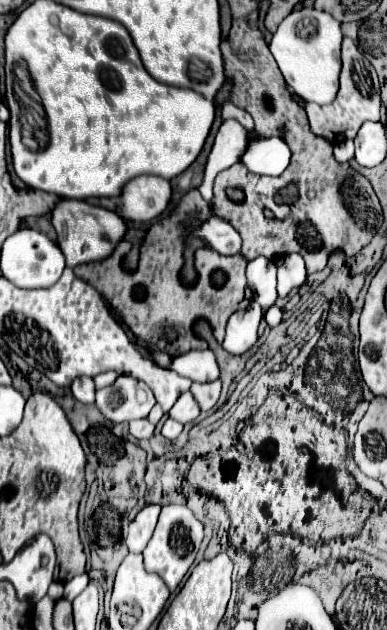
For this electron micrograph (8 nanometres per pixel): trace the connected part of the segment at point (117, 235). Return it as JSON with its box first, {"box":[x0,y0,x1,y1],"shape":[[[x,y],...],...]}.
{"box":[53,199,127,267],"shape":[[[63,199],[57,203],[57,207],[53,209],[53,227],[57,231],[57,243],[67,259],[67,267],[103,261],[115,251],[115,247],[127,233],[127,223],[115,211],[75,199]]]}

